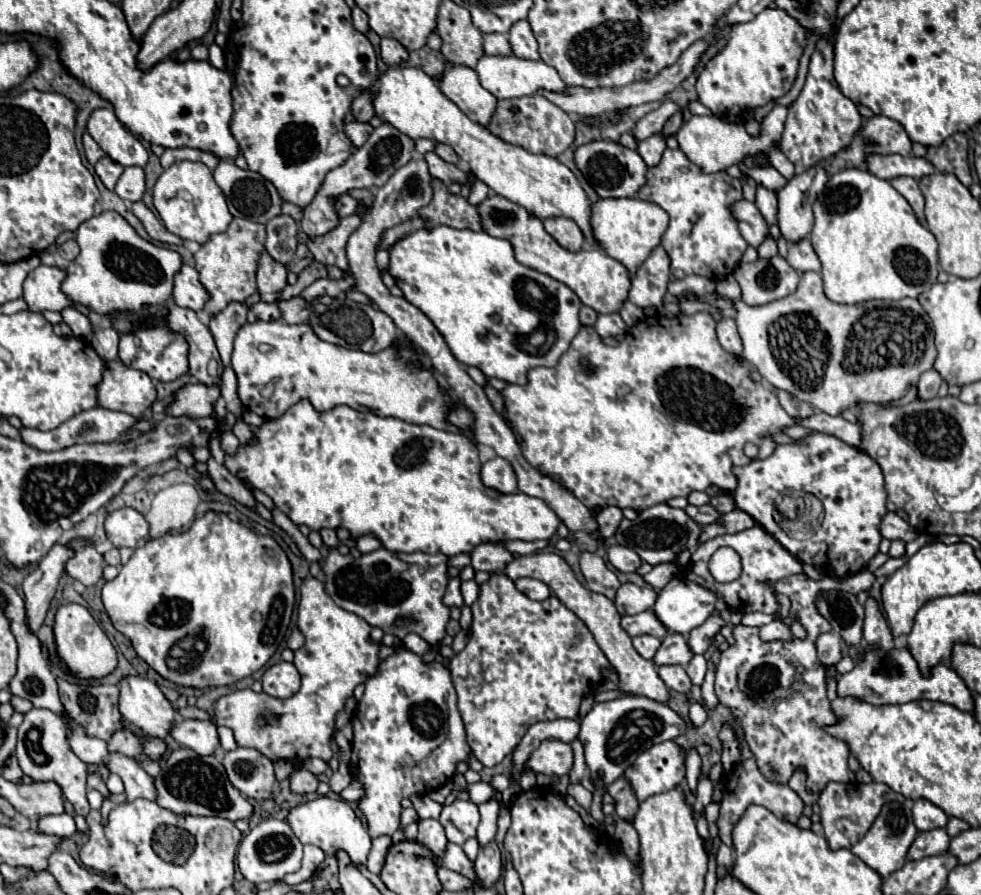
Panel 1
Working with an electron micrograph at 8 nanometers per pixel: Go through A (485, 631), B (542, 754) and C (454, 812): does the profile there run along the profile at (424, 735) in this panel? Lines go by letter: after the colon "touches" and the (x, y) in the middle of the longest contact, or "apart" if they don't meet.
A: touches (459, 711)
B: apart
C: apart

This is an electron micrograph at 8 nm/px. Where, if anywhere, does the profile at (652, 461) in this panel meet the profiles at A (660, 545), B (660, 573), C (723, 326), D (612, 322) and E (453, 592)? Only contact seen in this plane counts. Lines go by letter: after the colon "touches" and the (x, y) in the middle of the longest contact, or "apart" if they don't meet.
A: touches (651, 505)
B: apart
C: touches (721, 344)
D: touches (595, 331)
E: apart

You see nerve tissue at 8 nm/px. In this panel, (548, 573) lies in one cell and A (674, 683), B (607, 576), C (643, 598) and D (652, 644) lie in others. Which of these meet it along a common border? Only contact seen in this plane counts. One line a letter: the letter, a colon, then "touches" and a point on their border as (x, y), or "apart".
A: touches (661, 679)
B: touches (596, 592)
C: touches (616, 608)
D: touches (638, 652)

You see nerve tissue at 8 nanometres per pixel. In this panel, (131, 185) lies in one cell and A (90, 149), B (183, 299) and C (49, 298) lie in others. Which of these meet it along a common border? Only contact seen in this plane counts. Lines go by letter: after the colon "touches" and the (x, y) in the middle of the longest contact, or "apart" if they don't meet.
A: apart
B: apart
C: apart

